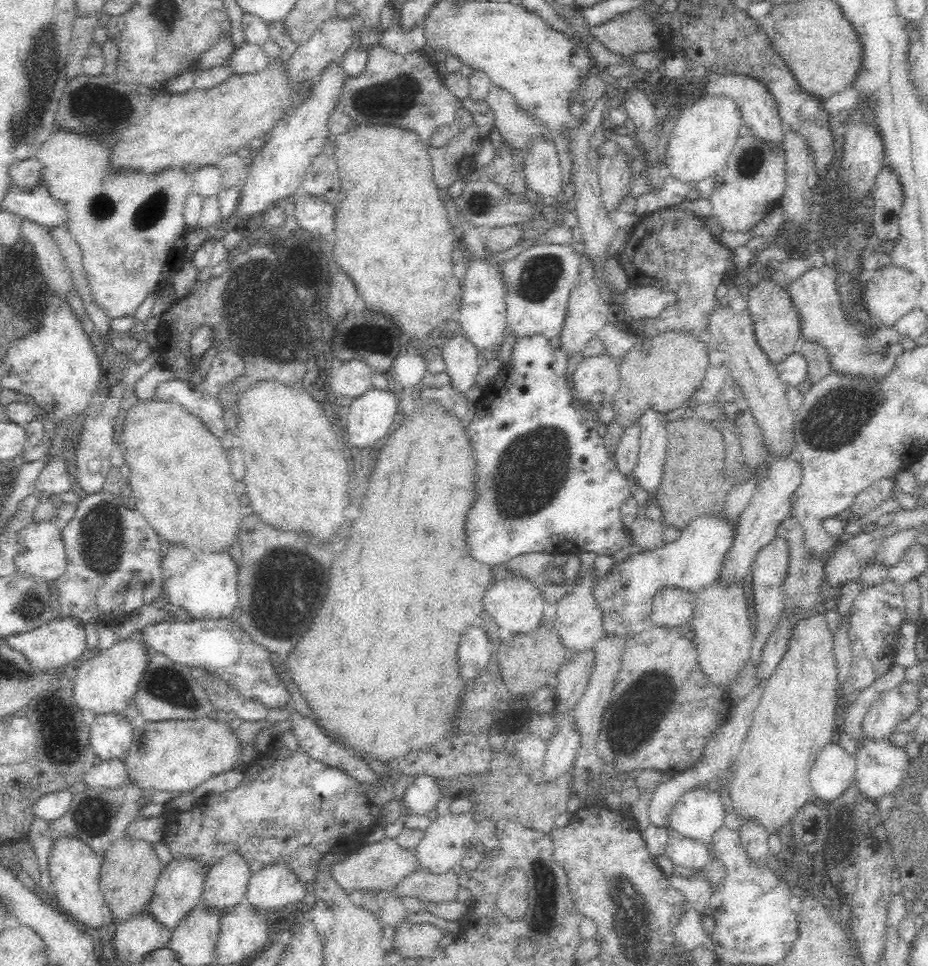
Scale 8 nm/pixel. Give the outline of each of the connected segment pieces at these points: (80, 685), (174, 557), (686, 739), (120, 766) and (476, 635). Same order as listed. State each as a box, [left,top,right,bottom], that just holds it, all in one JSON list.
[[73,630,158,715],[160,541,239,619],[595,623,737,775],[84,757,129,787],[458,628,488,680]]

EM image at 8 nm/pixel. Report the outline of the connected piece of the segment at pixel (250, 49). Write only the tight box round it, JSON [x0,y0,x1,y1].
[222,41,268,74]

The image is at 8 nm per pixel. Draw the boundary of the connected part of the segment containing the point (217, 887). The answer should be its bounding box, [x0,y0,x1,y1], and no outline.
[201,850,252,909]

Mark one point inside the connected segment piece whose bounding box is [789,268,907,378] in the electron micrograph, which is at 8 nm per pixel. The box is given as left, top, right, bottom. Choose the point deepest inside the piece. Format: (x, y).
(814, 292)

